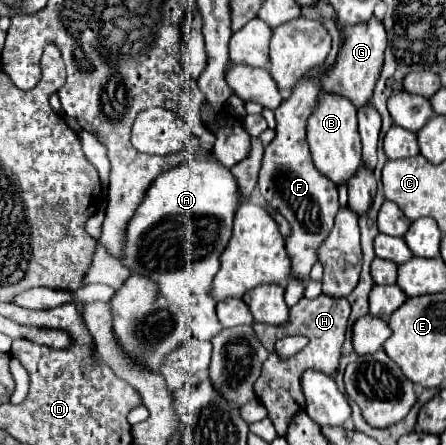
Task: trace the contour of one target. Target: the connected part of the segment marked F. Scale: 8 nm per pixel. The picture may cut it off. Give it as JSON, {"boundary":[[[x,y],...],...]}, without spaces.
{"boundary":[[[301,78],[301,82],[293,88],[293,94],[289,96],[289,100],[275,110],[277,134],[271,140],[271,144],[265,148],[263,166],[261,166],[259,184],[257,184],[265,202],[271,204],[279,214],[283,214],[285,220],[291,224],[291,234],[285,238],[285,250],[291,258],[291,278],[297,278],[303,282],[309,280],[309,272],[313,264],[317,262],[319,246],[329,236],[335,214],[339,210],[337,186],[315,168],[311,152],[309,152],[309,144],[305,138],[305,124],[307,124],[309,112],[313,110],[313,104],[317,102],[319,90],[321,86],[317,80]]]}

